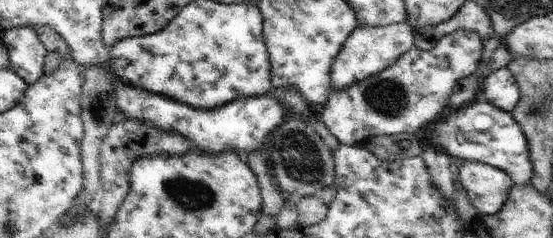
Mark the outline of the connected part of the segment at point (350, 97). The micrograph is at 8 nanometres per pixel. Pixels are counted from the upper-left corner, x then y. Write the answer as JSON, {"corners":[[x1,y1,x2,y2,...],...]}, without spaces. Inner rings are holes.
{"corners":[[473,31,452,32,444,36,437,46,429,51,419,50,413,45,395,64,391,64,383,72,371,74,343,90,330,89,326,102,319,108,321,121,340,144,349,146,362,145,365,147,371,138,379,138,379,136,423,132,439,119,457,82,471,76,479,68,482,54,482,40]]}

